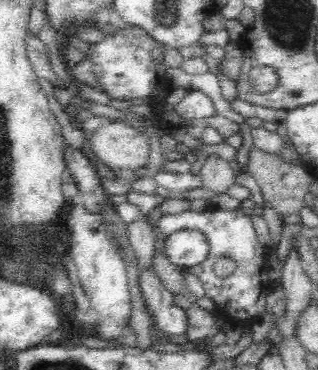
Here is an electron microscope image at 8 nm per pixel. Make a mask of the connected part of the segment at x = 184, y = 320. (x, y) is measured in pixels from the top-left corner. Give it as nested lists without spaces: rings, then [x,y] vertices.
[[[146,269],[140,275],[144,298],[148,300],[156,320],[172,337],[186,337],[190,333],[188,314],[180,305],[174,304],[172,290],[168,290],[161,279]]]

